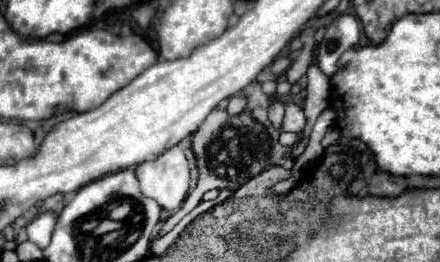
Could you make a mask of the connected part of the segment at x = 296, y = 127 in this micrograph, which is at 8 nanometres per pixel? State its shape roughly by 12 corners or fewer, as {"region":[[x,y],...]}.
{"region":[[297,103],[285,105],[283,131],[301,133],[307,117]]}

